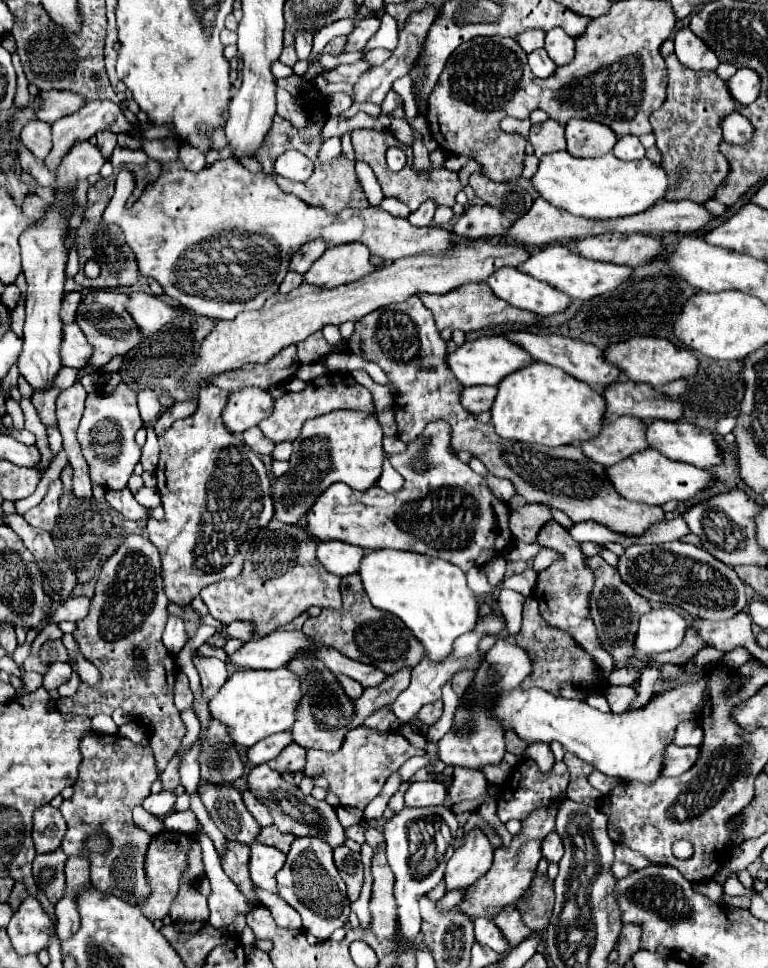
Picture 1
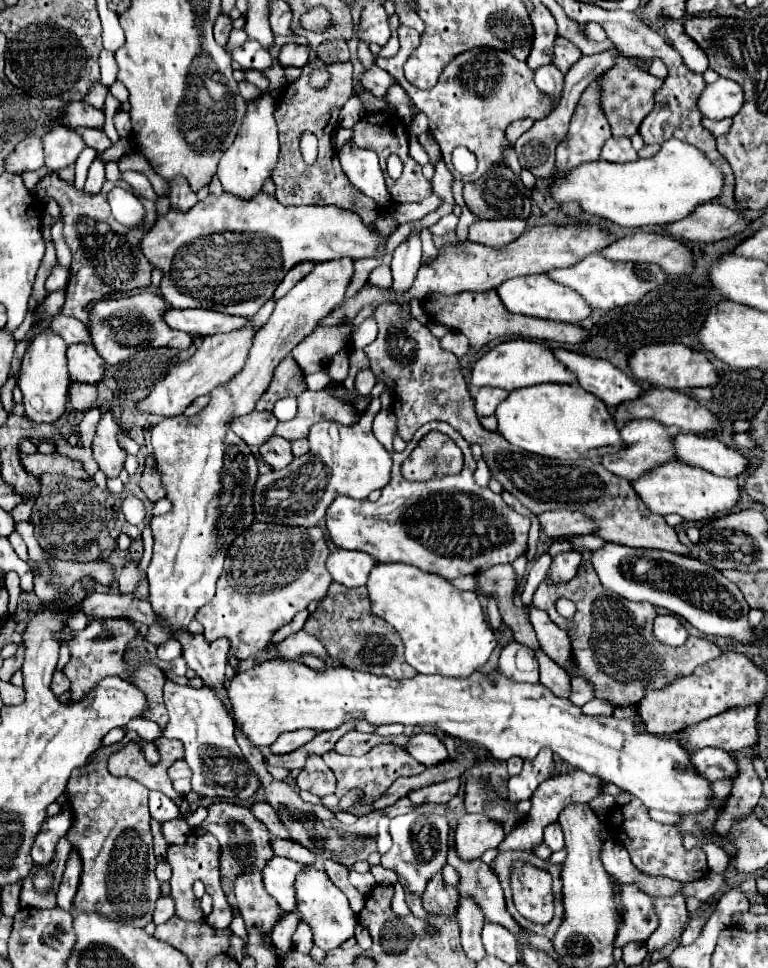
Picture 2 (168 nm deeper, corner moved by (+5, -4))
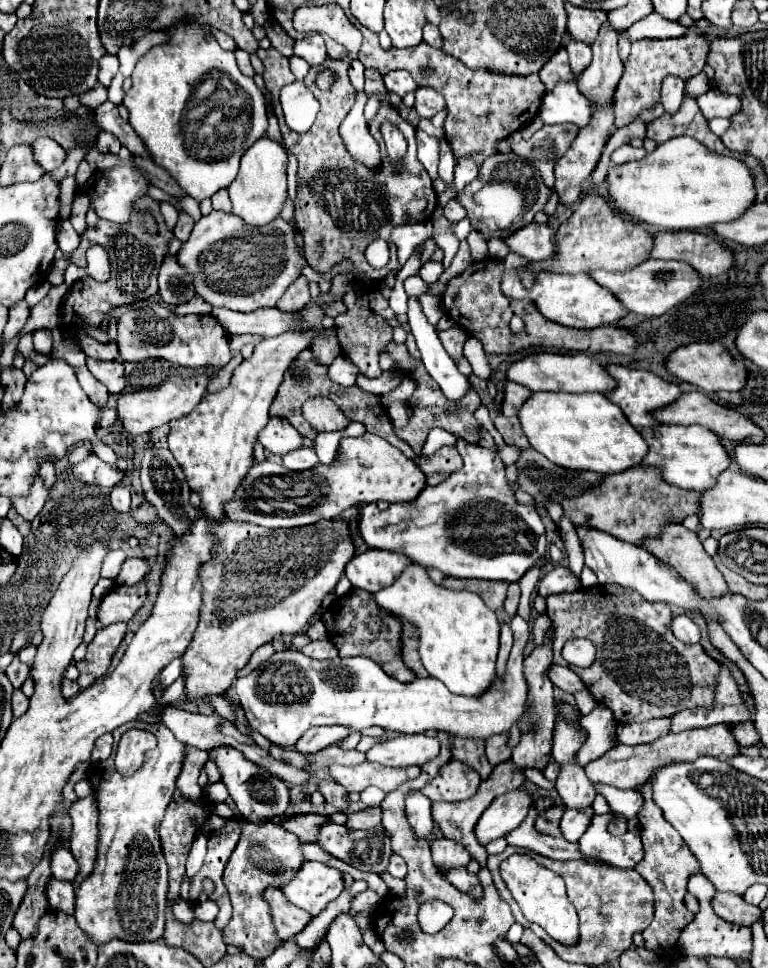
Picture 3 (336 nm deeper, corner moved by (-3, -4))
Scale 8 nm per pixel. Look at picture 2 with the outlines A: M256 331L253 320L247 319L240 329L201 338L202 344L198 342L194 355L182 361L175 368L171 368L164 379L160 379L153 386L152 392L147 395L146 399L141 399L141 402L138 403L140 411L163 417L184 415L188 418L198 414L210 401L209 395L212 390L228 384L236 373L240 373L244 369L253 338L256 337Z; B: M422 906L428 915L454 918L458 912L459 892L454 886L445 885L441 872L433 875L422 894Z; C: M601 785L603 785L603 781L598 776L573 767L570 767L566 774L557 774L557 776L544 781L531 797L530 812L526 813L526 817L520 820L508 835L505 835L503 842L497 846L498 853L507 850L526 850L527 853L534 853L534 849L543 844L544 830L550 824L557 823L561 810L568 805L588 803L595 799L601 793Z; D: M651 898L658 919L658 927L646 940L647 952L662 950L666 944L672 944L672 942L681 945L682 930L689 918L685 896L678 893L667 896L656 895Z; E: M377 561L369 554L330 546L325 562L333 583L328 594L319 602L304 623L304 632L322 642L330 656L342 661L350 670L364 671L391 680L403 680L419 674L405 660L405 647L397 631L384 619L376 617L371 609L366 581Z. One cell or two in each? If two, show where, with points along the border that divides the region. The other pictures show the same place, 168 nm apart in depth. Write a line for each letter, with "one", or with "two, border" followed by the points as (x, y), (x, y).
A: two, border (208, 395), (199, 395), (183, 411), (183, 414)
B: one
C: one
D: one
E: two, border (333, 582), (338, 582), (349, 588), (365, 585)

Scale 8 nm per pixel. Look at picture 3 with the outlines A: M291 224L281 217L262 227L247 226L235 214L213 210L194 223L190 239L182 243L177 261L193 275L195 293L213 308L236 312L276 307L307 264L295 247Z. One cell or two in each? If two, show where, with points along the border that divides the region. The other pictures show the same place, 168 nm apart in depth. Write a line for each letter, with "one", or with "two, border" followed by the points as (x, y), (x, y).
A: one

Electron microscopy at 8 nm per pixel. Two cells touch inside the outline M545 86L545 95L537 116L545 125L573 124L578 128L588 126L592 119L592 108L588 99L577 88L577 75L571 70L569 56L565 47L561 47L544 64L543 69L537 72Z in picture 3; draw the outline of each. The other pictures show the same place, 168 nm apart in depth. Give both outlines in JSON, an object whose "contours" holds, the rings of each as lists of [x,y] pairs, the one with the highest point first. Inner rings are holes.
{"contours":[[[[564,46],[558,49],[537,73],[544,83],[545,93],[552,92],[556,83],[564,81],[577,83],[577,75],[571,70],[569,56]]],[[[564,81],[556,83],[552,92],[545,93],[537,116],[545,125],[569,123],[584,128],[592,119],[591,111],[577,83]]]]}

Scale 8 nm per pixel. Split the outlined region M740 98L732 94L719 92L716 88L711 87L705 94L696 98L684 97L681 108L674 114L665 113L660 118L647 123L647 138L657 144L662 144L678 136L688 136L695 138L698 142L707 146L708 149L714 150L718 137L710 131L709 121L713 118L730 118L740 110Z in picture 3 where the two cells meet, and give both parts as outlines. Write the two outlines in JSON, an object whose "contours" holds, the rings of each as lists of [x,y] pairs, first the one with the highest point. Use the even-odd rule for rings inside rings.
{"contours":[[[[711,87],[705,94],[695,98],[701,114],[706,120],[713,118],[730,118],[740,110],[740,98],[732,94],[719,92],[716,88]]],[[[684,97],[676,113],[665,113],[647,123],[647,138],[656,142],[656,145],[678,136],[695,138],[708,149],[714,150],[718,137],[710,131],[709,121],[701,114],[695,98]]]]}

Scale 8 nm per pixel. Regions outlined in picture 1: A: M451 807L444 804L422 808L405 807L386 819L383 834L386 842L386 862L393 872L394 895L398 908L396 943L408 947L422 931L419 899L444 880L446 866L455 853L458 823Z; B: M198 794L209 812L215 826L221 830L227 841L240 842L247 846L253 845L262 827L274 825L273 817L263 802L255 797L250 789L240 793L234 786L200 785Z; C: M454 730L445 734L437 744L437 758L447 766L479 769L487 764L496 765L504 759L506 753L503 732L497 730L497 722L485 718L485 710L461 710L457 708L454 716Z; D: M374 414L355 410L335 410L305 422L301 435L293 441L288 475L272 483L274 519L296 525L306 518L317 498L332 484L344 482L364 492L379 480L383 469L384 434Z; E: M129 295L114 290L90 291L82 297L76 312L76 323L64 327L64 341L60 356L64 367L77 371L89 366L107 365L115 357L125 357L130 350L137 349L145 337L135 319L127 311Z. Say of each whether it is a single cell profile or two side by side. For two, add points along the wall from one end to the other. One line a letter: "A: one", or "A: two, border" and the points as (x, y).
A: one
B: two, border (242, 793), (241, 796), (246, 809), (261, 827)
C: one
D: one
E: two, border (76, 323), (93, 348), (89, 361), (90, 365)

